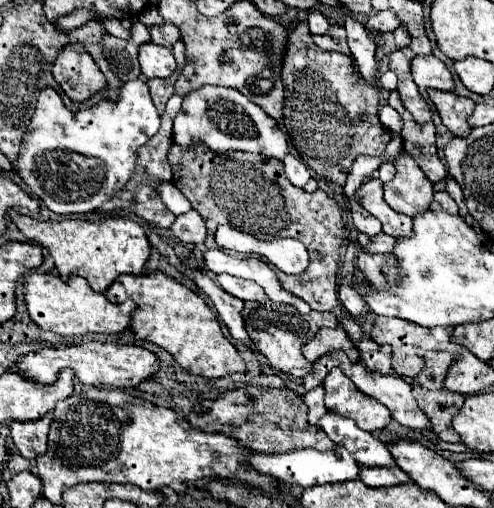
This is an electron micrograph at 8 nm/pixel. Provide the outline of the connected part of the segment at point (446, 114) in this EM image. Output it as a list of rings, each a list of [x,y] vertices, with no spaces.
[[[428,90],[428,100],[436,106],[442,124],[456,136],[468,136],[470,128],[466,118],[474,110],[474,102],[470,98],[462,98],[454,92],[440,92],[440,90]]]

